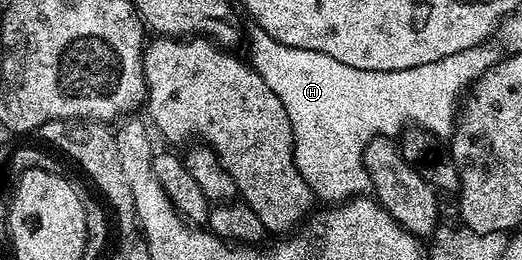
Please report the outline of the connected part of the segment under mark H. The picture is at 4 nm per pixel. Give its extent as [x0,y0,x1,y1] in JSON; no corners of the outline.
[245,26,501,202]

